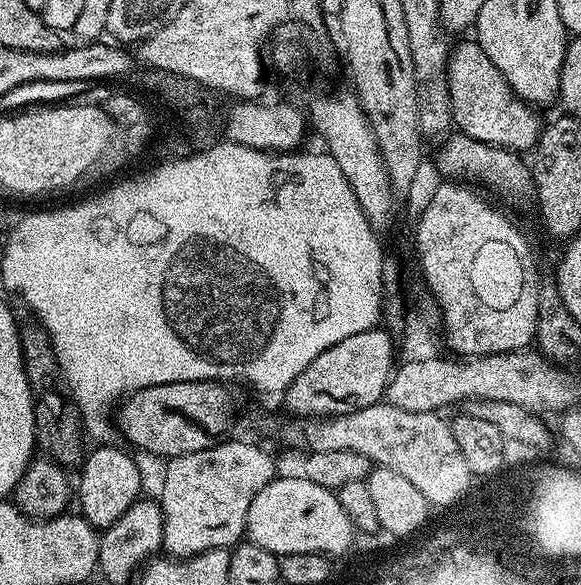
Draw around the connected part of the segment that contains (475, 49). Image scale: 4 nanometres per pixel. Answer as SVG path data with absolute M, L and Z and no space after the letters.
M472 38L462 41L457 48L455 45L448 53L448 106L452 110L453 125L463 135L474 138L478 142L486 142L490 146L508 148L511 152L524 154L535 149L542 131L542 119L540 120L539 114L536 113L539 111L533 105L527 104L512 89L510 82L502 78L502 70L498 70L498 66L490 62L486 50L482 50L482 46Z

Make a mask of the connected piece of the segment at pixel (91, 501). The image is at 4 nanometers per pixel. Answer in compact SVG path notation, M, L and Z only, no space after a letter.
M96 446L96 449L85 455L78 480L78 504L80 500L79 515L92 523L93 528L103 530L114 526L136 500L141 499L140 468L120 448L112 446Z

